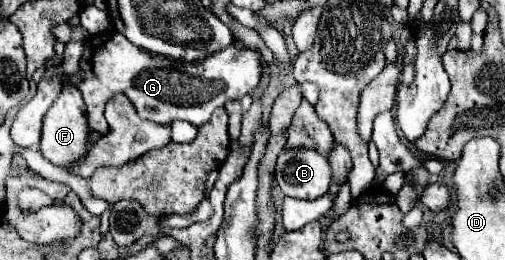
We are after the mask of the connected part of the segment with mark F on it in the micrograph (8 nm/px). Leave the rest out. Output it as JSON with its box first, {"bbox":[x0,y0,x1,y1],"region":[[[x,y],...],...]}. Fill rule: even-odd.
{"bbox":[40,81,90,167],"region":[[[66,81],[62,87],[62,93],[58,95],[58,99],[54,101],[54,105],[48,109],[48,113],[44,117],[40,151],[50,163],[54,163],[58,167],[72,165],[74,161],[84,157],[84,153],[88,149],[88,131],[90,129],[88,129],[88,119],[86,119],[86,105],[80,95],[80,89],[74,83]]]}

